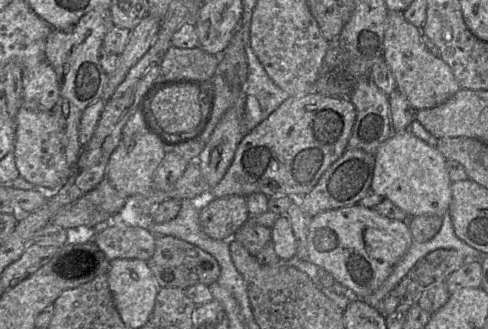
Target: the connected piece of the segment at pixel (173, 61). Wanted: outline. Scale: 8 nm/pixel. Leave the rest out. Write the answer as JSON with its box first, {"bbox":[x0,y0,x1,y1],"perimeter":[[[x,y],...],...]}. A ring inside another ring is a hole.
{"bbox":[156,45,220,83],"perimeter":[[[171,45],[163,58],[156,83],[182,77],[211,81],[219,62],[220,56],[200,47],[178,48]]]}

